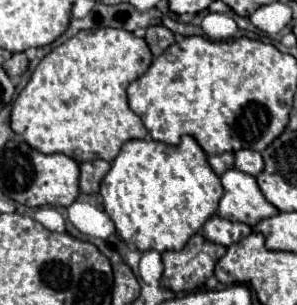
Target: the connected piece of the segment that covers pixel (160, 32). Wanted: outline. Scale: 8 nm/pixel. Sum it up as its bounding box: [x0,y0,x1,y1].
[145,26,175,56]

